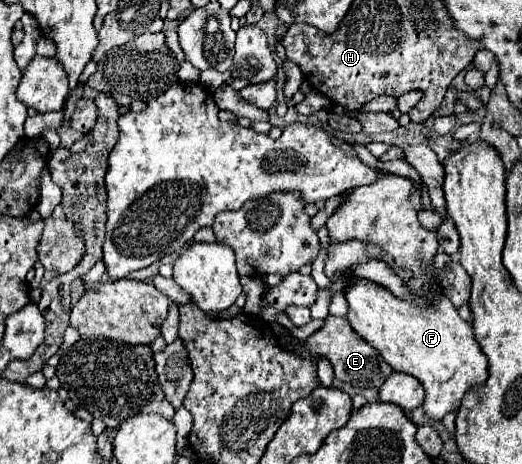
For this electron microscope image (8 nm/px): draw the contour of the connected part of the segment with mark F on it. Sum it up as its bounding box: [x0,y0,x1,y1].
[325,239,487,419]

